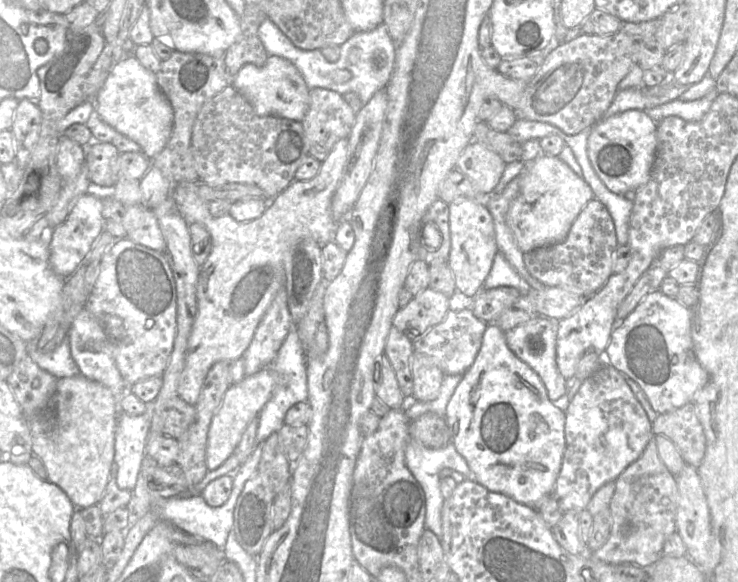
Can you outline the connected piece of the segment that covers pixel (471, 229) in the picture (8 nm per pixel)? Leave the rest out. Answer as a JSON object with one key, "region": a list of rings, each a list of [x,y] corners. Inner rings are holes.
{"region":[[[457,199],[449,205],[451,248],[447,263],[452,271],[457,294],[472,299],[482,288],[498,252],[493,218],[481,200]]]}

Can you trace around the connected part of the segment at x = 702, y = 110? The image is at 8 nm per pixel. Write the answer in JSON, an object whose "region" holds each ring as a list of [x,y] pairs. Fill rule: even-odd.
{"region":[[[715,87],[700,99],[693,101],[681,101],[676,99],[643,111],[657,123],[668,116],[677,116],[685,121],[696,122],[701,120],[709,111],[718,94],[717,88]]]}

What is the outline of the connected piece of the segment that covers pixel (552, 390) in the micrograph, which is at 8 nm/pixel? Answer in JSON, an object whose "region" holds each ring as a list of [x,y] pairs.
{"region":[[[536,316],[505,332],[510,350],[539,375],[552,402],[561,398],[567,390],[567,380],[558,370],[556,363],[556,335],[556,321],[544,316]]]}

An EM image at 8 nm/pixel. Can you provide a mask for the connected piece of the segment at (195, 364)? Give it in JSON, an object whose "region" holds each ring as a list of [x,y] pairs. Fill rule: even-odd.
{"region":[[[348,140],[335,143],[326,159],[321,162],[317,175],[306,181],[293,181],[286,189],[271,199],[264,213],[250,221],[236,221],[229,214],[214,217],[208,202],[197,194],[198,182],[180,182],[172,189],[178,210],[187,224],[203,225],[212,238],[212,248],[206,261],[200,266],[197,281],[197,313],[188,338],[184,369],[180,375],[177,393],[186,403],[194,406],[209,369],[218,361],[234,362],[248,348],[254,332],[271,305],[279,288],[285,286],[284,256],[288,249],[304,238],[315,240],[320,246],[333,241],[339,221],[333,217],[331,202],[333,194],[346,171]]]}

